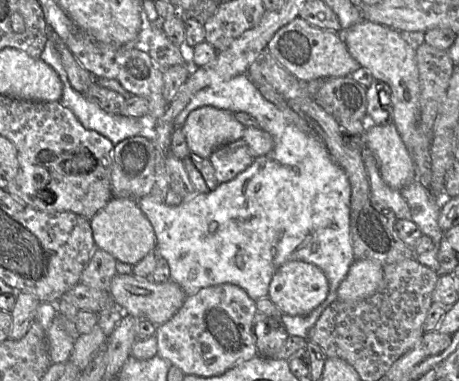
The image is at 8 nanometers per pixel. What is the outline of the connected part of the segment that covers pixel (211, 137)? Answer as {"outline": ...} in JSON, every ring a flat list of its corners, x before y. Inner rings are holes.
{"outline":[[203,106,190,112,182,132,191,153,209,158,218,147,242,138,245,128,233,112]]}

